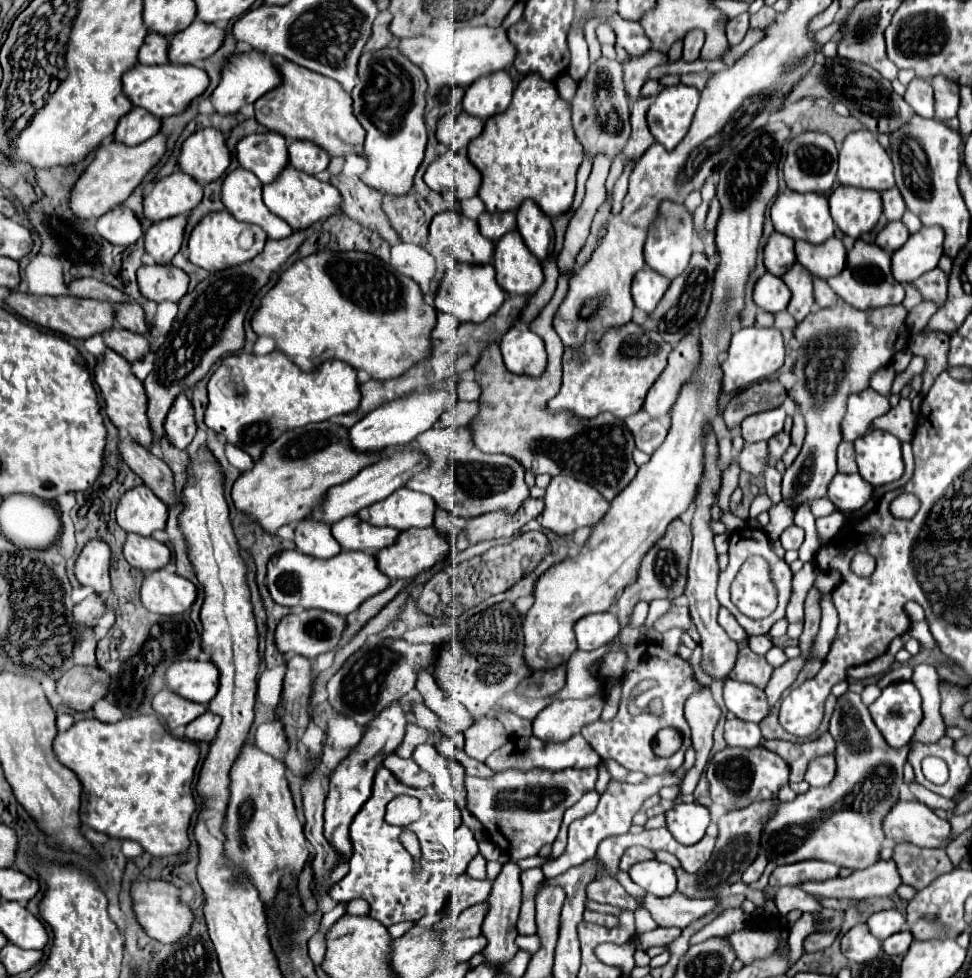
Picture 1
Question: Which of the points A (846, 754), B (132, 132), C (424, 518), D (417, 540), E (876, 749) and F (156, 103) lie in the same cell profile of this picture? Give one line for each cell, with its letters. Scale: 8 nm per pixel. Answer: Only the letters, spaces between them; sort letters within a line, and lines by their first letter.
A E
B
C
D
F

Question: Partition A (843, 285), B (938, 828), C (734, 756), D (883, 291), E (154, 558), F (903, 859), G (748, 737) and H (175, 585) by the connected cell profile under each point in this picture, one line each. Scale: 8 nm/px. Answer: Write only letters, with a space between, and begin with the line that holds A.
A D
B
C
E
F
G
H

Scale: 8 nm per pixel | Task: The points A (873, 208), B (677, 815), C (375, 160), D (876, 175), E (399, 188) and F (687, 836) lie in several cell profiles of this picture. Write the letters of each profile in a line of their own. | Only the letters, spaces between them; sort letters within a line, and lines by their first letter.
A
B F
C E
D

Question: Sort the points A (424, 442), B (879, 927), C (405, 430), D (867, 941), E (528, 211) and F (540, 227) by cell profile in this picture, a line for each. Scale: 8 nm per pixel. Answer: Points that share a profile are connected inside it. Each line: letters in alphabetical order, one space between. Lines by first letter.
A
B
C
D
E F

